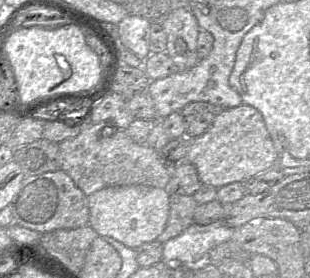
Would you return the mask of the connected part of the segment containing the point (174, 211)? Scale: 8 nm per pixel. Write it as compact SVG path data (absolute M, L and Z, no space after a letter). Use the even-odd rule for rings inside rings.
M171 194L169 196L169 218L164 231L157 240L165 243L194 224L194 213L197 206L193 196Z

